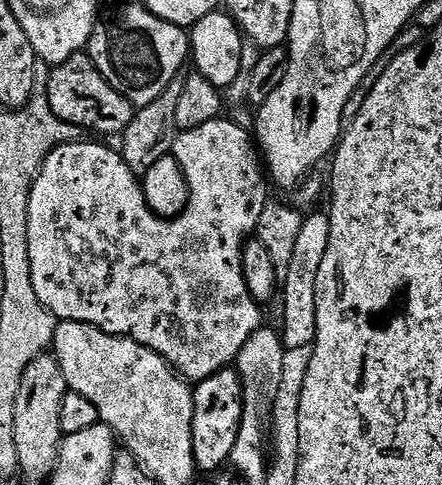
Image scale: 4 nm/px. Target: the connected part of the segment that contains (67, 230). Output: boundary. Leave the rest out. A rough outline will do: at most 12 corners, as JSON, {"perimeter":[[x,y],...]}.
{"perimeter":[[179,133],[190,199],[146,207],[101,141],[30,186],[40,304],[187,382],[263,325],[242,246],[268,205],[255,139]]}

